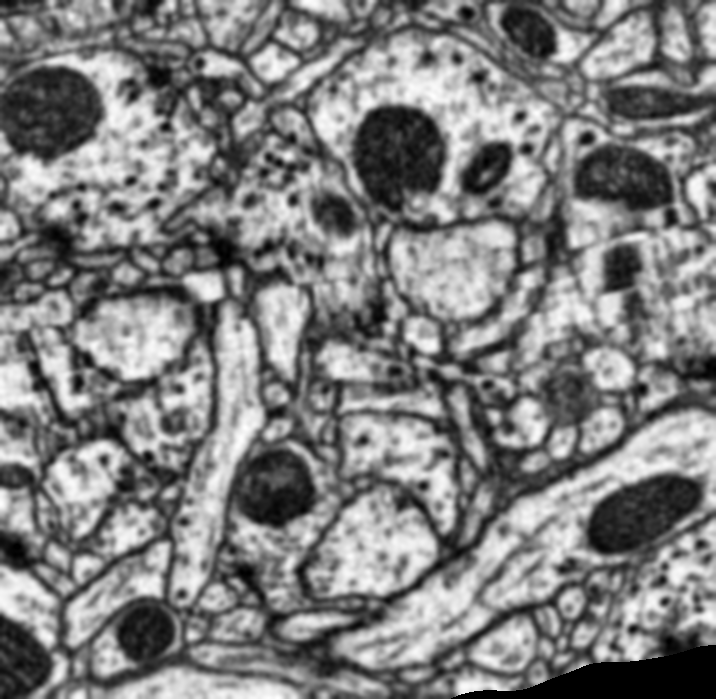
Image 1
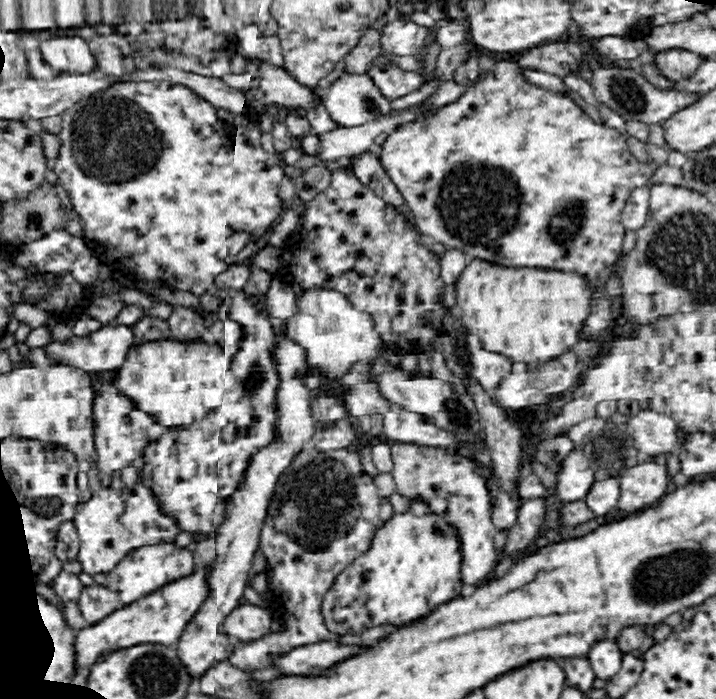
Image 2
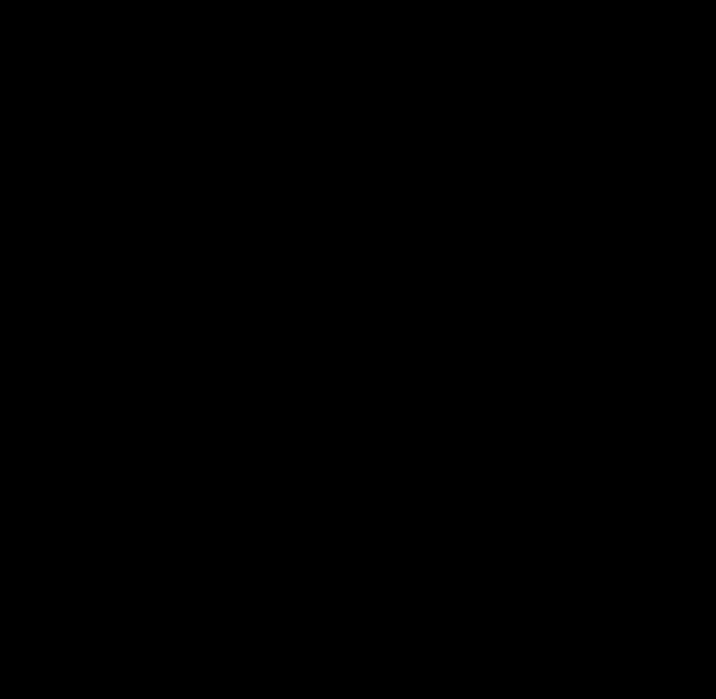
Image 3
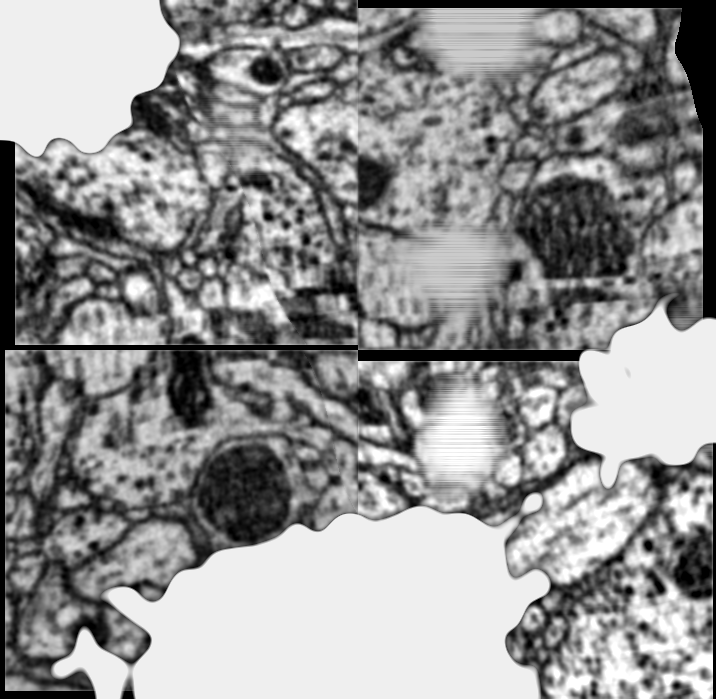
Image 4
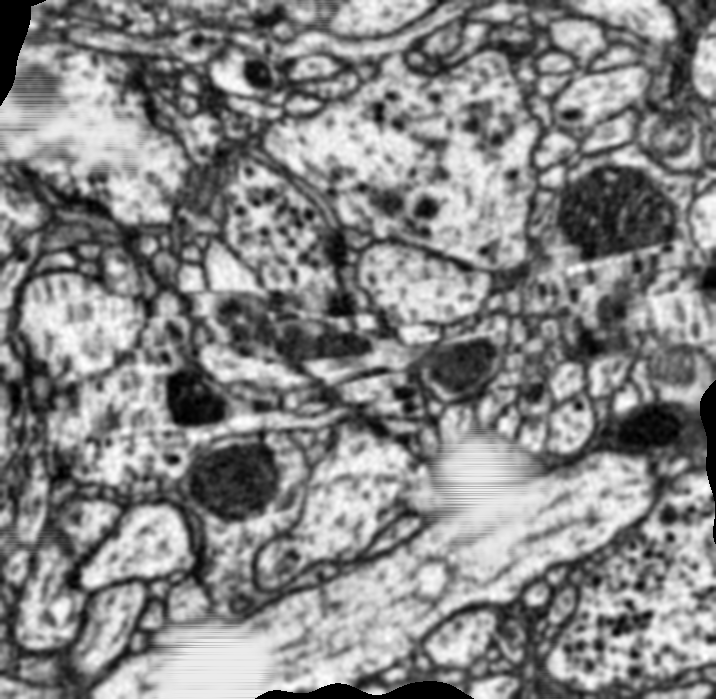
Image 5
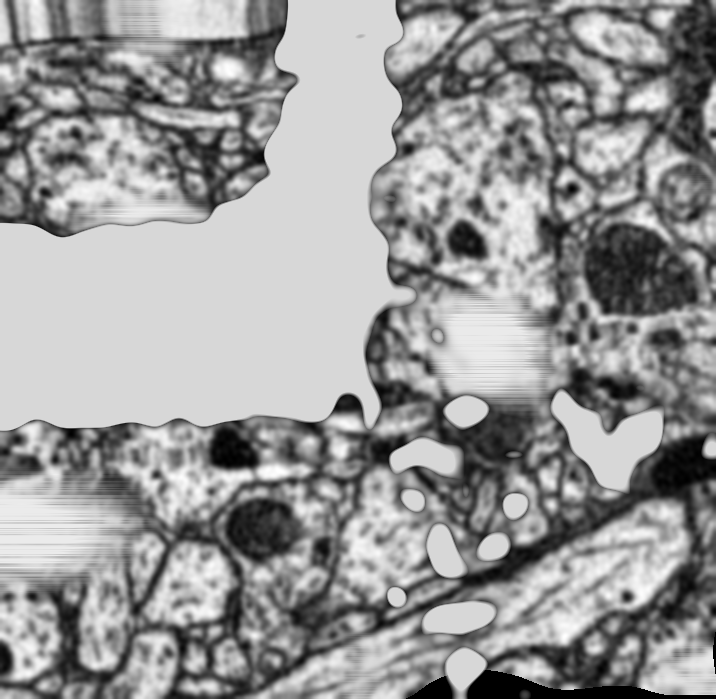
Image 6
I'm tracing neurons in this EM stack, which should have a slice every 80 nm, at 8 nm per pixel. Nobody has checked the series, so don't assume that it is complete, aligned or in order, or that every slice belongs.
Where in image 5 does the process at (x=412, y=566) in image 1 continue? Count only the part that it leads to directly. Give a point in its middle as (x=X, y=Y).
(x=362, y=484)

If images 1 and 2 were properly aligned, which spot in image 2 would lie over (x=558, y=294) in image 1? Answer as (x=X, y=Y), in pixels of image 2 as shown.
(x=619, y=355)

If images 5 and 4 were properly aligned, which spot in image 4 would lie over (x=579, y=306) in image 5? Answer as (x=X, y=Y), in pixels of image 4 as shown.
(x=536, y=327)

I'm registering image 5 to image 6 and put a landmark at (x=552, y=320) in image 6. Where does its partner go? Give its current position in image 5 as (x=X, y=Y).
(x=521, y=275)

